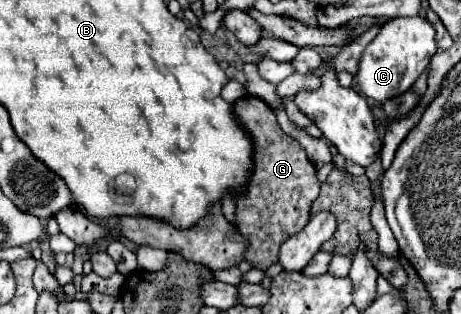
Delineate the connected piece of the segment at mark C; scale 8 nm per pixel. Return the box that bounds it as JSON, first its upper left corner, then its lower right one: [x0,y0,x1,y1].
[356,16,436,102]

